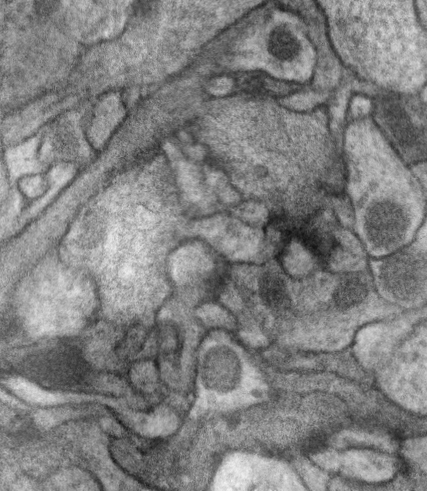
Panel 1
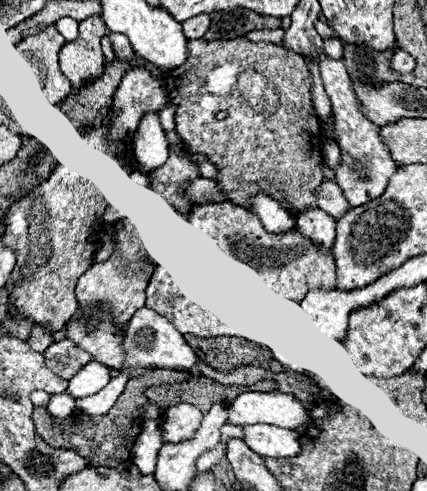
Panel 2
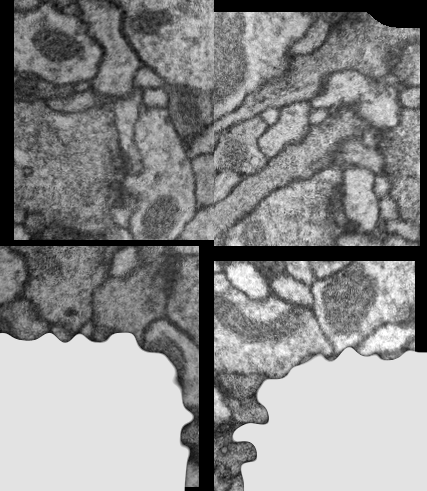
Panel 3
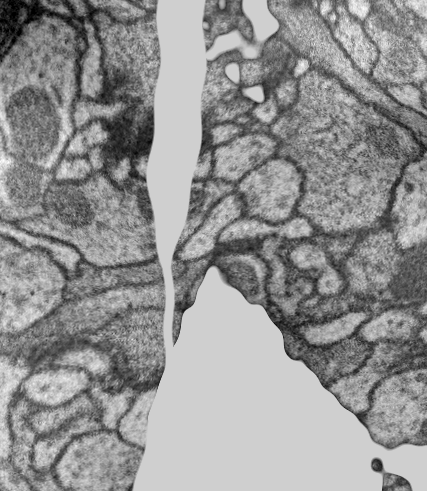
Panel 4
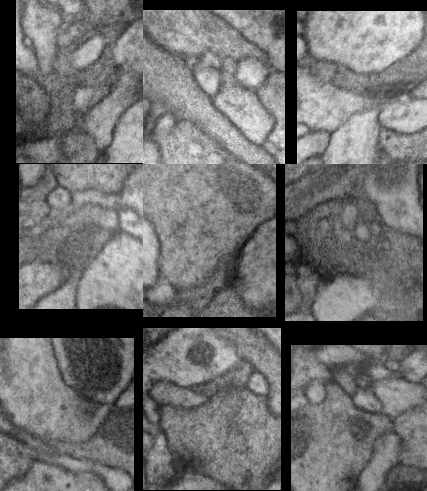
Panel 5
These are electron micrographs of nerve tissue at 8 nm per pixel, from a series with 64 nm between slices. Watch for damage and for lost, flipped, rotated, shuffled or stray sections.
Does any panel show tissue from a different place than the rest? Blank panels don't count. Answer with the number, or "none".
none

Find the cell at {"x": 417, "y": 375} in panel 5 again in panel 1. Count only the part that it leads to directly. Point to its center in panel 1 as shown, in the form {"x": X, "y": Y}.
{"x": 213, "y": 176}

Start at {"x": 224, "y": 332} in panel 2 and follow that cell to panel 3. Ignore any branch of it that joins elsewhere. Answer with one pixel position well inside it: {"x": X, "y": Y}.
{"x": 223, "y": 328}

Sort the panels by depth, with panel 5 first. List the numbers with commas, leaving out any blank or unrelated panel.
5, 4, 1, 3, 2

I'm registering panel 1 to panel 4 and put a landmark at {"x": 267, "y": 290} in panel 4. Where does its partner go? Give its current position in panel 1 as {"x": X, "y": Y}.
{"x": 194, "y": 377}

